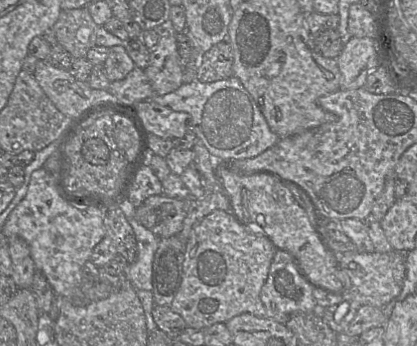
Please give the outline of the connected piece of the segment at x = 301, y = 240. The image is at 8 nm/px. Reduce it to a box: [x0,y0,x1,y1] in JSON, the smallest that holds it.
[219,168,343,293]

